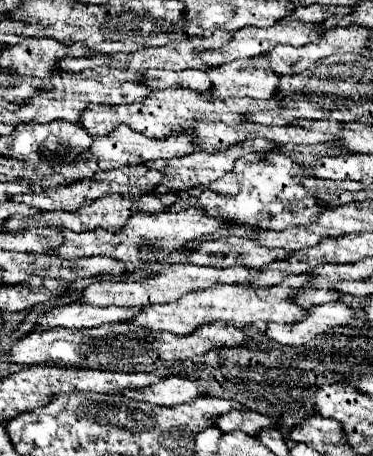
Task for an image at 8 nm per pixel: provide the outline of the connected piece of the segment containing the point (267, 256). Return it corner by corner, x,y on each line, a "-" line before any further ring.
223,237
217,241
205,241
189,253
193,265
229,267
245,263
247,267
265,267
273,261
285,259
289,253
283,249
267,249
245,237

